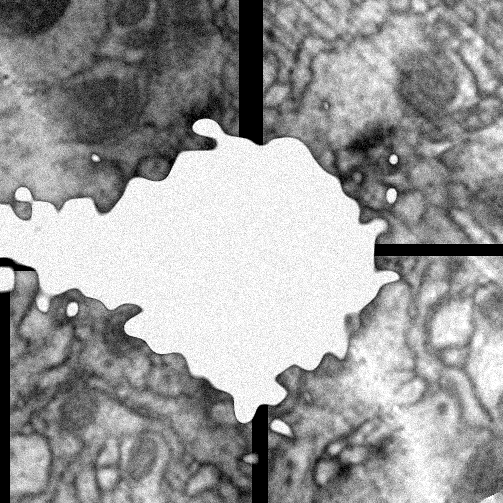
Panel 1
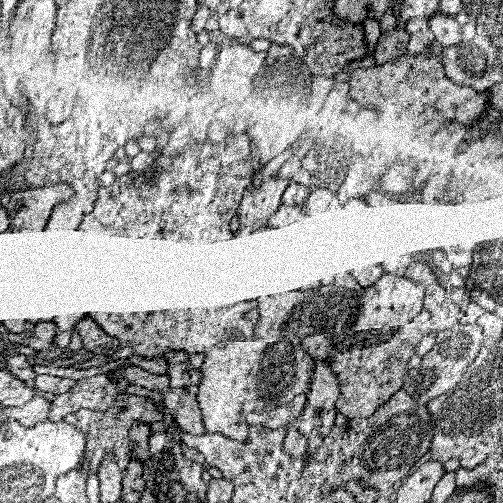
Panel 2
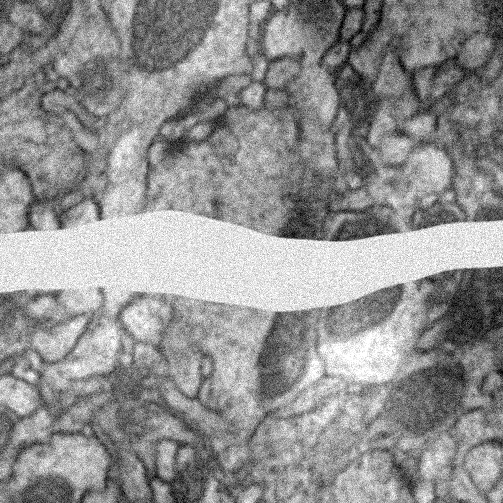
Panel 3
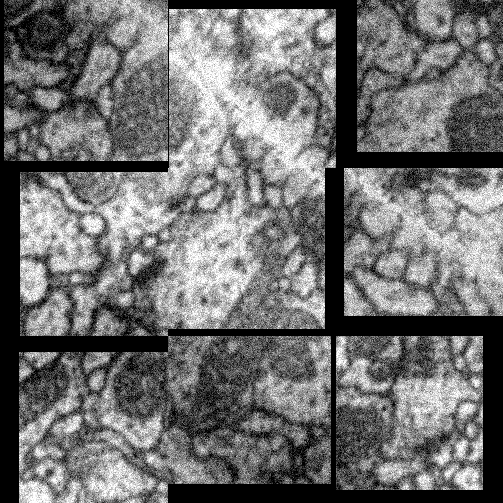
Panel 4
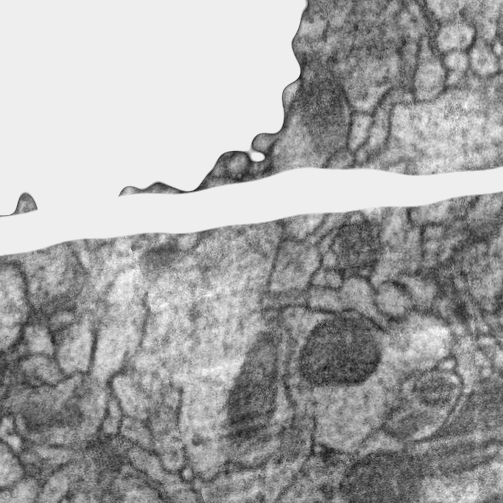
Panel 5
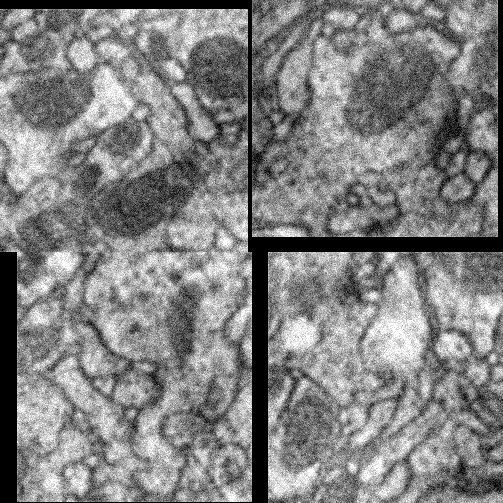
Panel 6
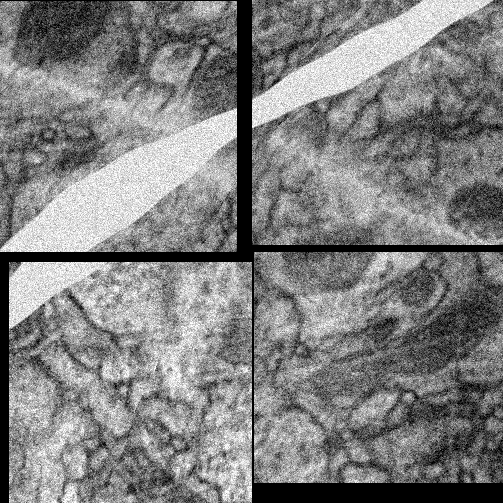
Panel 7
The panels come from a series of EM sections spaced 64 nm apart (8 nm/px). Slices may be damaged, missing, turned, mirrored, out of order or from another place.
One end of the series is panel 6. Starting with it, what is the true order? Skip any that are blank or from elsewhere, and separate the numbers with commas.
6, 7, 2, 5, 3, 1, 4

